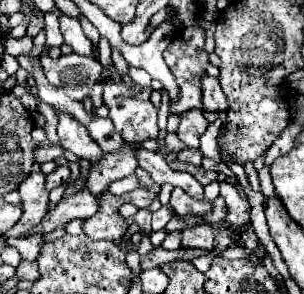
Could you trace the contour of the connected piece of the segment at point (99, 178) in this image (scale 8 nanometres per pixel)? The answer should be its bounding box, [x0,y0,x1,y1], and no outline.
[84,147,138,195]

